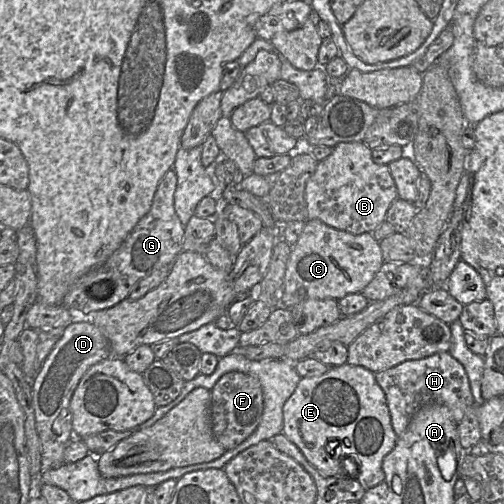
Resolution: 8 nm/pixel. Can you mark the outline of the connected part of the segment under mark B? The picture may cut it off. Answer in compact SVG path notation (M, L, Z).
M365 142L339 143L332 148L333 151L331 155L328 156L326 159L318 162L315 173L311 176L306 184L305 200L307 203L308 220L319 220L334 229L347 231L355 235L360 235L363 233L372 234L372 232L377 229L377 227L379 227L384 221L386 221L386 214L390 205L395 199L398 198L396 184L394 182L392 173L390 172L390 168L388 165L379 165L374 162L372 150Z

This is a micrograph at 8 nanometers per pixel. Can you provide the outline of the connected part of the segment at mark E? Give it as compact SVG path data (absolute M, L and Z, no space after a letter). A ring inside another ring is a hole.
M346 363L331 367L320 376L302 378L283 407L283 424L282 434L301 450L308 462L323 476L349 477L358 481L366 490L385 482L383 460L396 446L398 437L392 426L386 395L375 373L367 368ZM345 458L356 463L358 474L355 477L346 474L343 468Z

